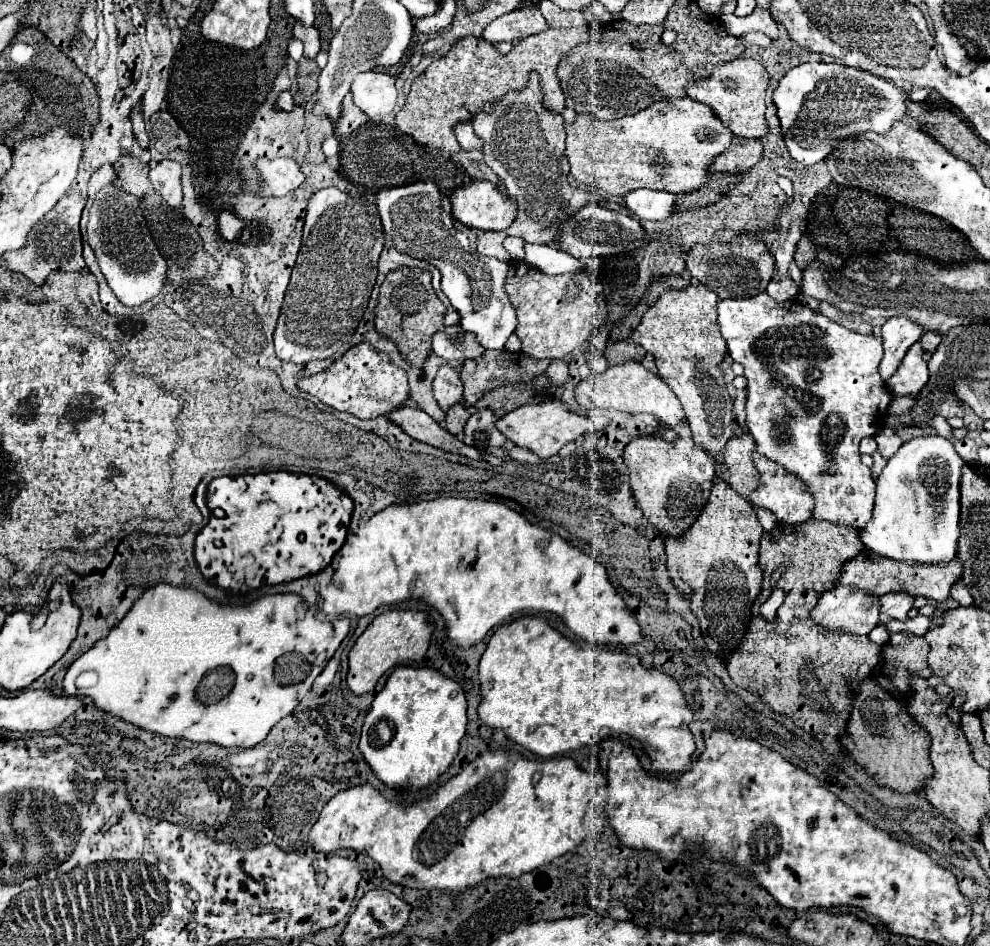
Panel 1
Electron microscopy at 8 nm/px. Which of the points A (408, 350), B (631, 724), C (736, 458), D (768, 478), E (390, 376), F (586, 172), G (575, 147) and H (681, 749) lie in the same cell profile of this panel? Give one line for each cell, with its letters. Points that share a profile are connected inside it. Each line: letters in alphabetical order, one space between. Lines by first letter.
A
B H
C
D
E
F G

